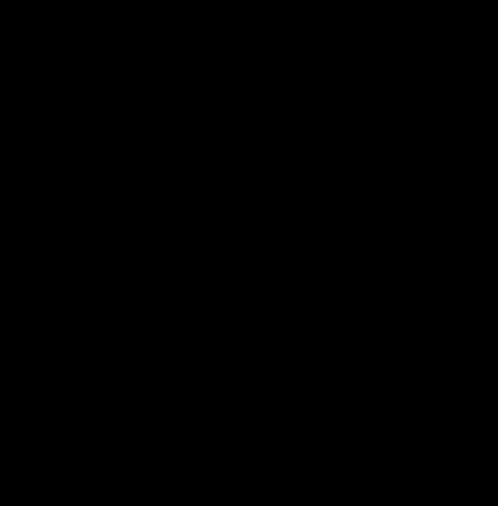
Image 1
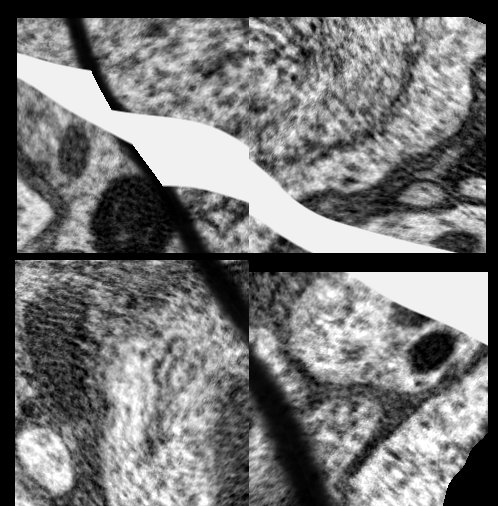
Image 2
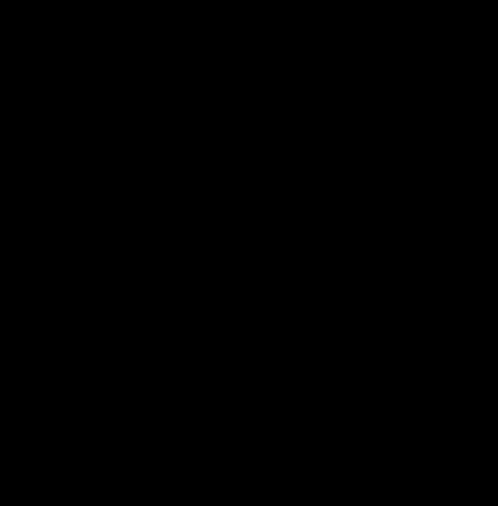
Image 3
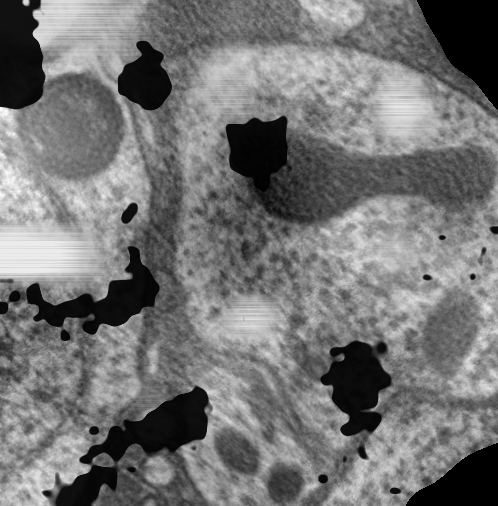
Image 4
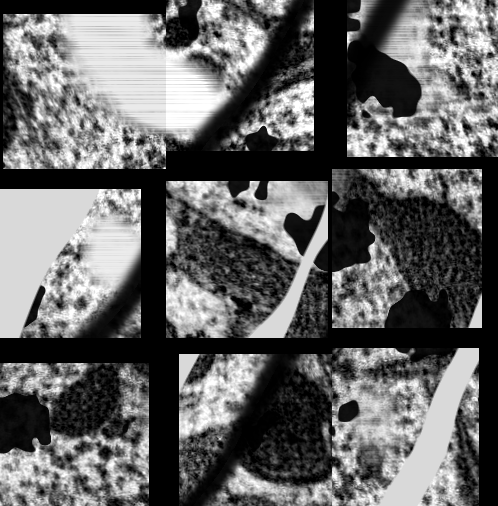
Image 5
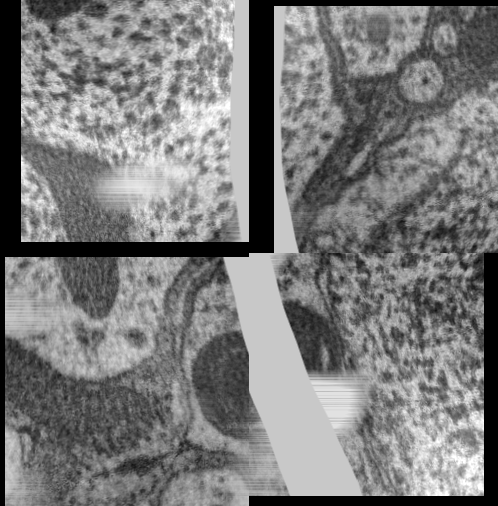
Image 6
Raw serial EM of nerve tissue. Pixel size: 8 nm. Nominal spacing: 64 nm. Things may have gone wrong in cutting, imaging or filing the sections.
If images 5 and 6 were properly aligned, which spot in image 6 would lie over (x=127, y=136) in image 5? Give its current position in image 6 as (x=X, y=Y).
(x=432, y=404)

